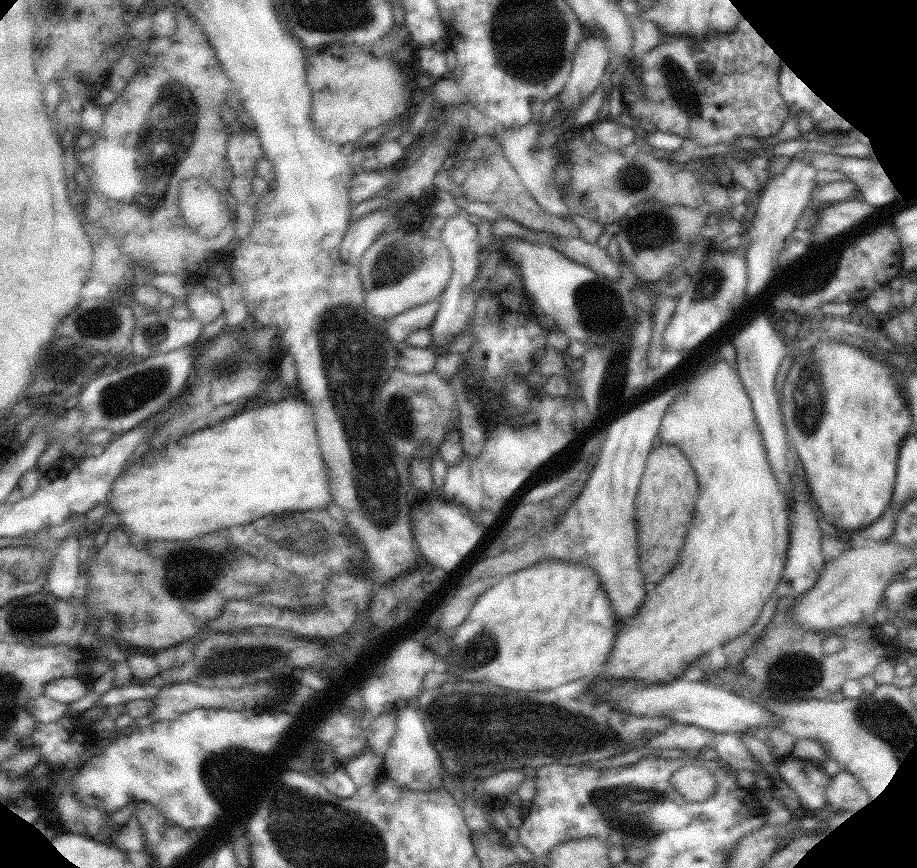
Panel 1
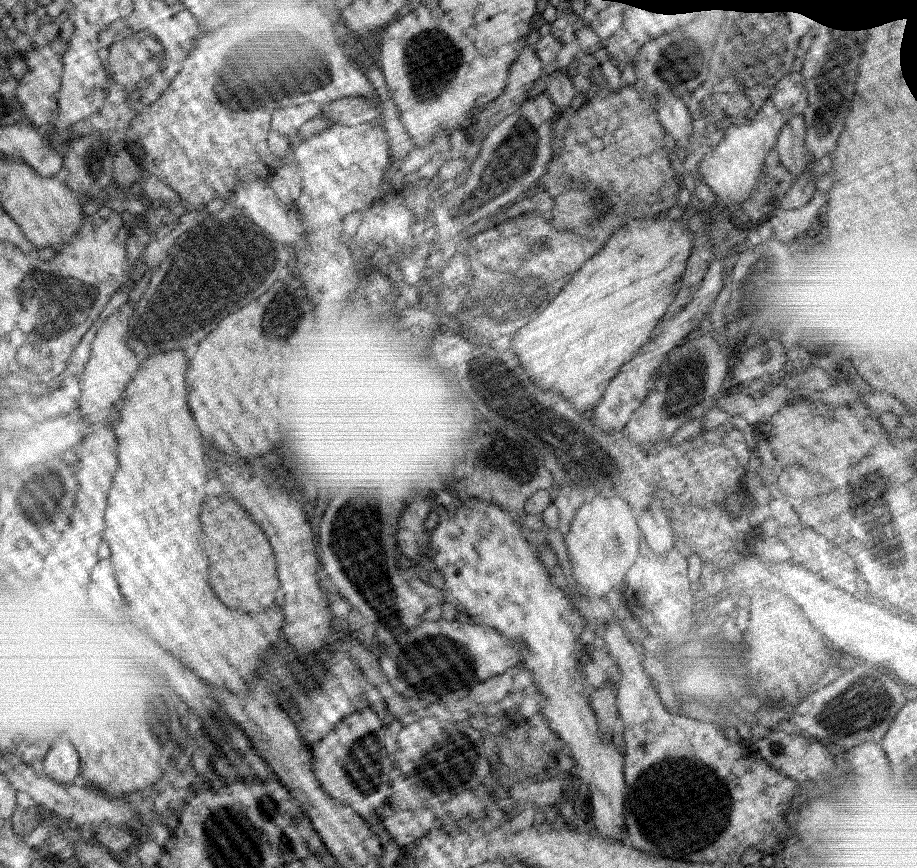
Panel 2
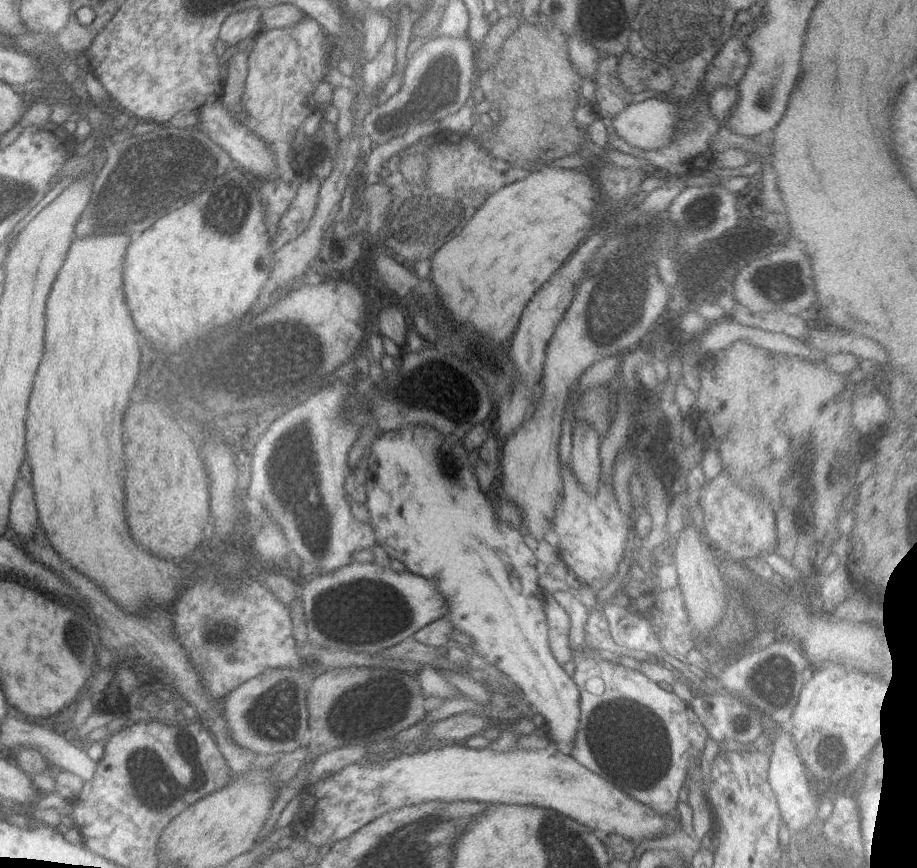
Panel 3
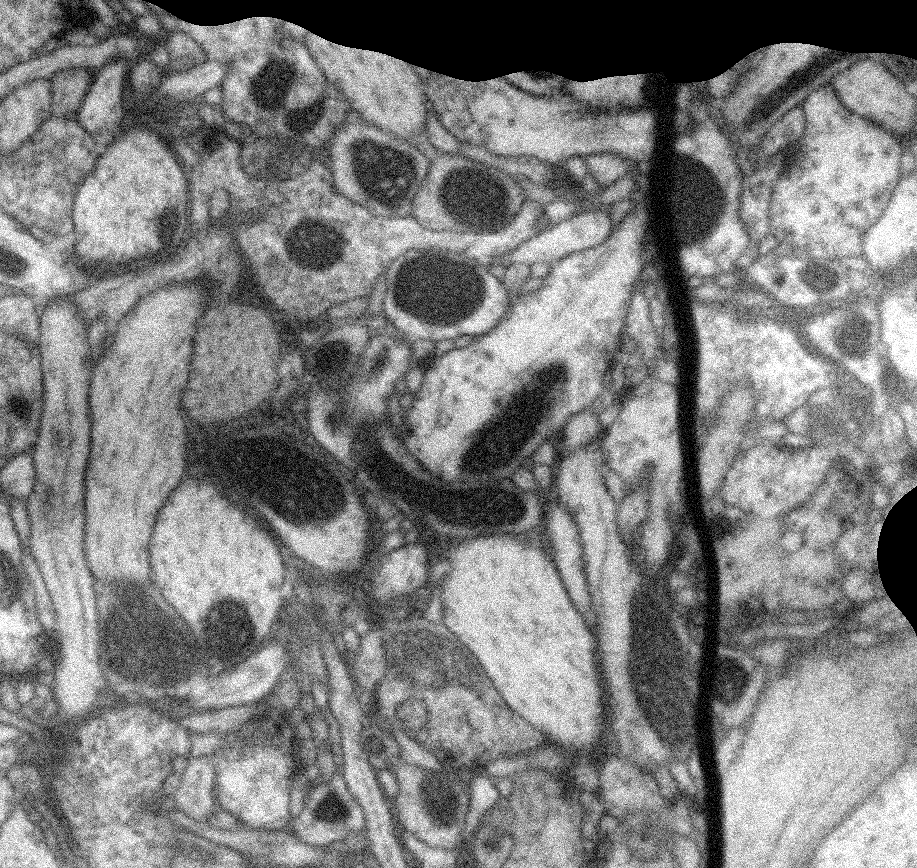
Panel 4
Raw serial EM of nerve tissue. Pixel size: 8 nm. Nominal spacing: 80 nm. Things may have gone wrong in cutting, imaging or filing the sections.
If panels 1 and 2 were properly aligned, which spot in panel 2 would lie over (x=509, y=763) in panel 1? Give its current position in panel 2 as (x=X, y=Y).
(x=176, y=263)

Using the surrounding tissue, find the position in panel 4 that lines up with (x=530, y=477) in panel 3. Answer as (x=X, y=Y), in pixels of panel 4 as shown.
(x=586, y=457)

